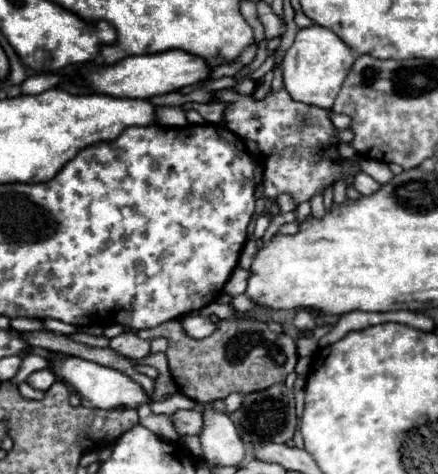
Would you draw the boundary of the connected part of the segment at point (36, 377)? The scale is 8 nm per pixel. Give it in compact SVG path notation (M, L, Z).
M37 370L37 372L33 372L33 374L27 378L29 386L35 388L35 390L41 390L41 392L47 392L55 380L57 380L57 378L55 378L55 374L53 374L51 370Z

